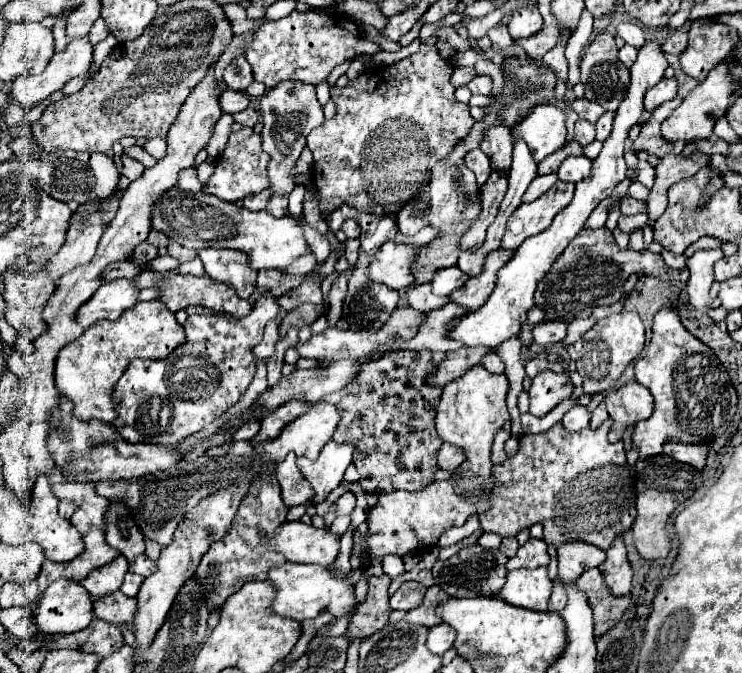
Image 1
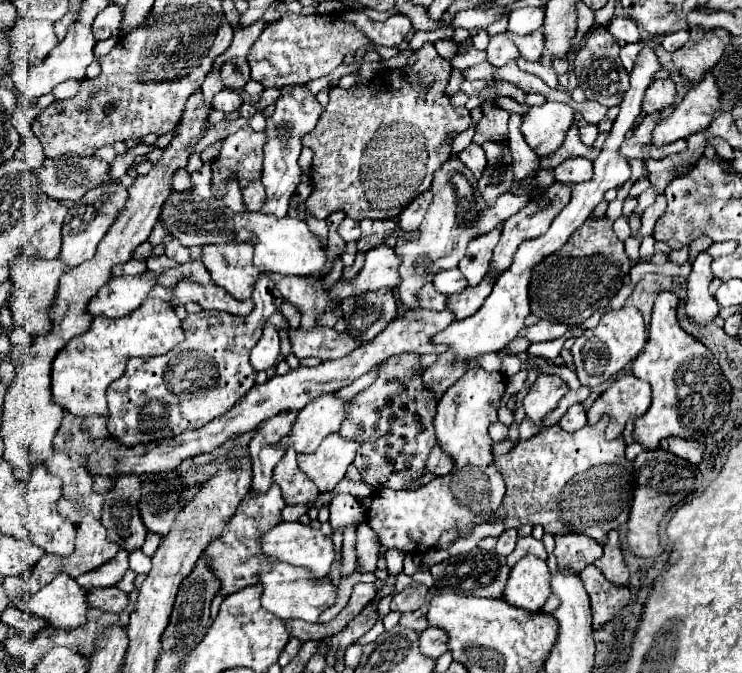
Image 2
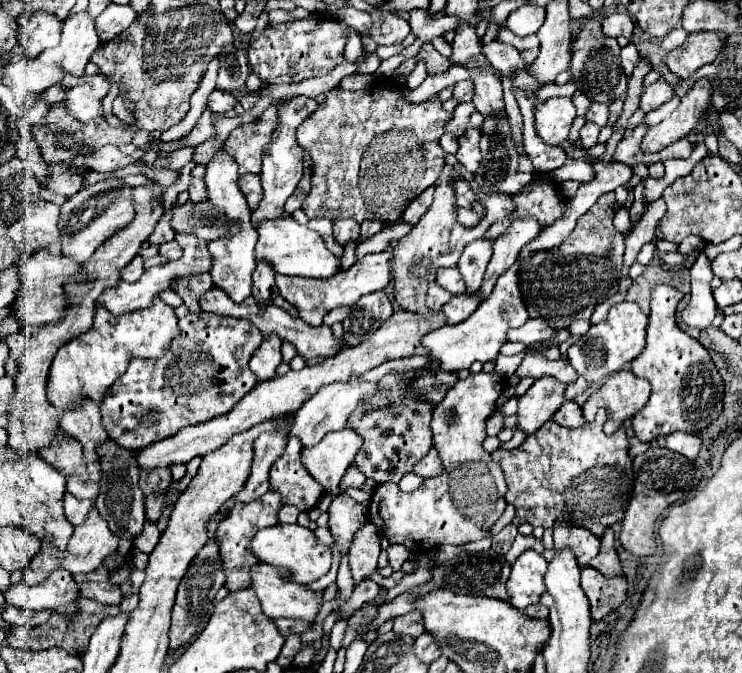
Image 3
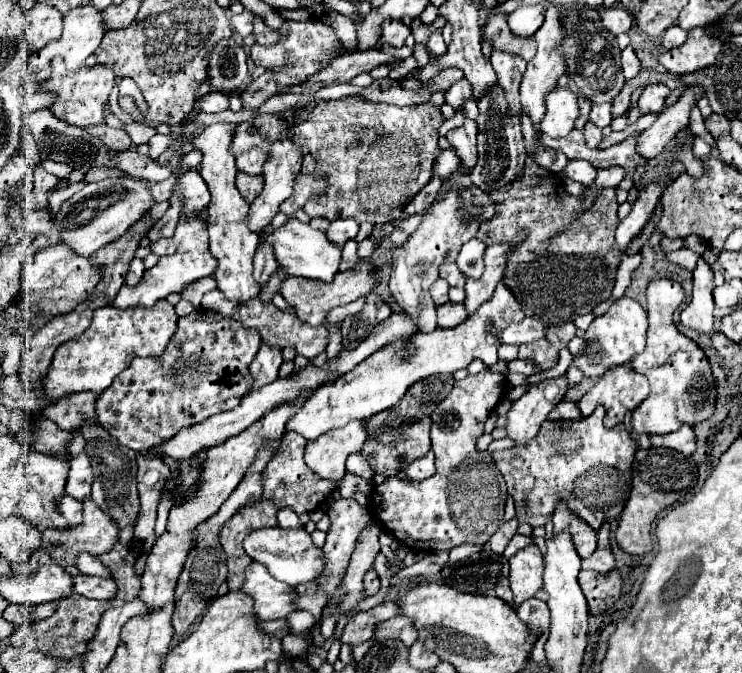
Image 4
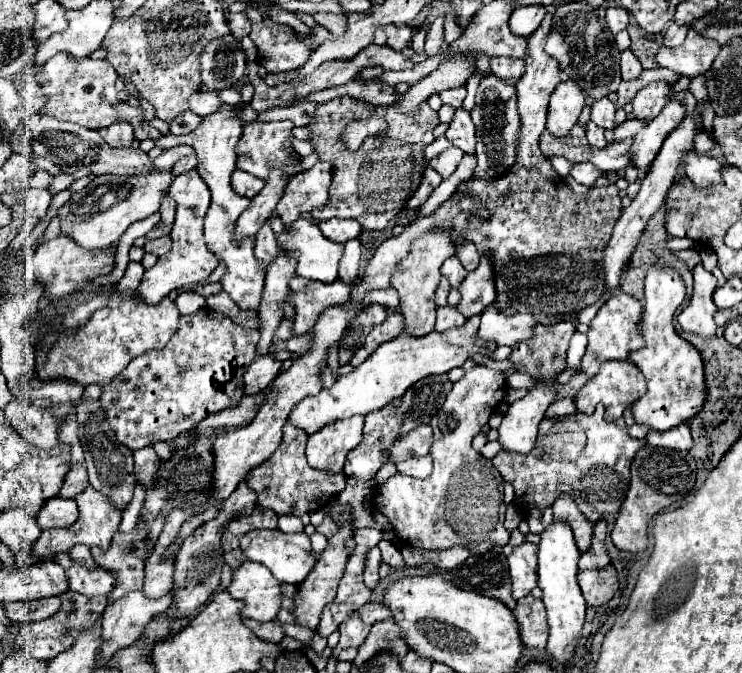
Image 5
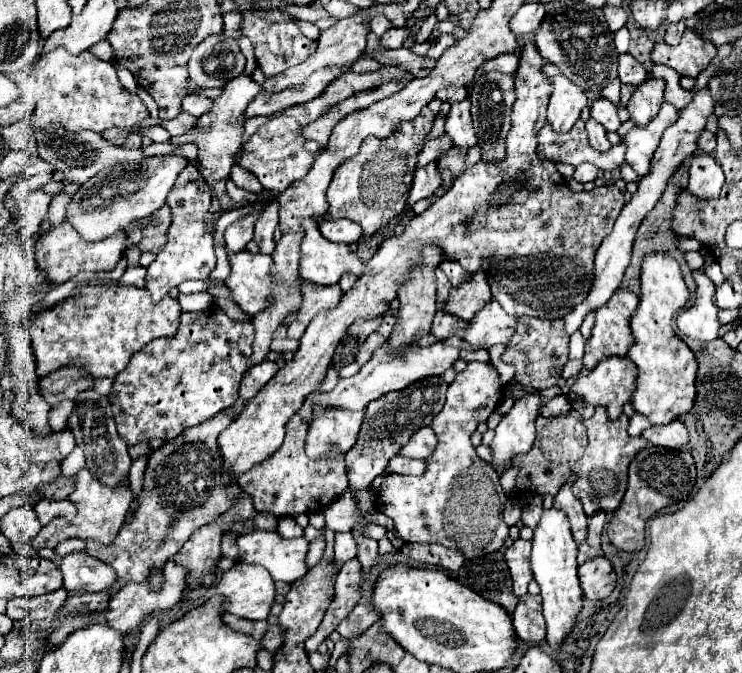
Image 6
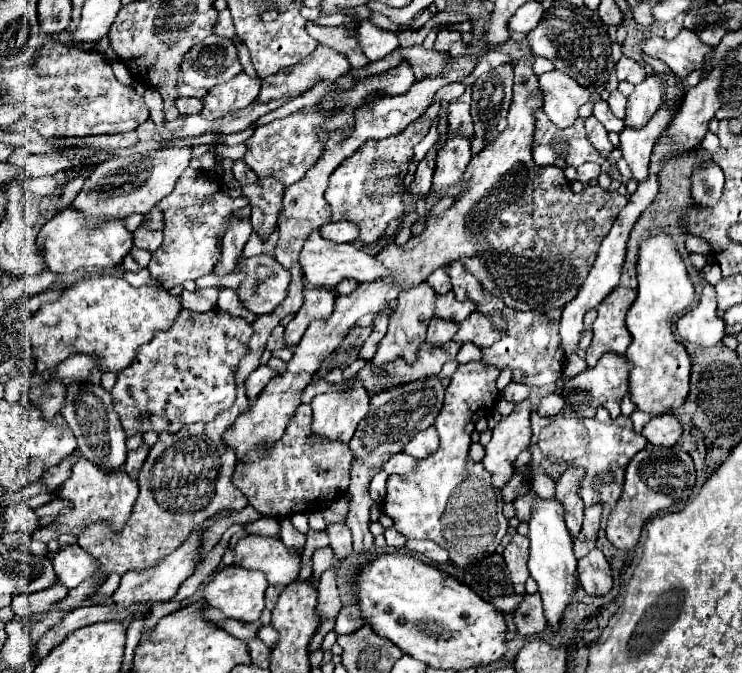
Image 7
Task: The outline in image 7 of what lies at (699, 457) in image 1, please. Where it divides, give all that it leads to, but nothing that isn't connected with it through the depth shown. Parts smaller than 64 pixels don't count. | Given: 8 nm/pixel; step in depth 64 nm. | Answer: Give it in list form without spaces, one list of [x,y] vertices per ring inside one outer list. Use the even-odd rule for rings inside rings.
[[[666,412],[666,414],[660,414],[660,416],[652,416],[650,422],[644,426],[642,434],[652,444],[674,446],[676,440],[680,438],[680,434],[682,434],[682,426],[672,414]]]

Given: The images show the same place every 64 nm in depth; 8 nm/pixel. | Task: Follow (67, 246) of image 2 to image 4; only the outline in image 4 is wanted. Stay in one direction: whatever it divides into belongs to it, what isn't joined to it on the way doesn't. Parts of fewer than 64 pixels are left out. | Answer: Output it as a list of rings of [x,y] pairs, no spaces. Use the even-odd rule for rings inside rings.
[[[126,176],[106,178],[96,184],[86,184],[76,196],[66,200],[56,214],[56,228],[60,230],[64,244],[74,252],[80,256],[92,256],[98,248],[124,236],[154,204],[148,180],[132,180]]]

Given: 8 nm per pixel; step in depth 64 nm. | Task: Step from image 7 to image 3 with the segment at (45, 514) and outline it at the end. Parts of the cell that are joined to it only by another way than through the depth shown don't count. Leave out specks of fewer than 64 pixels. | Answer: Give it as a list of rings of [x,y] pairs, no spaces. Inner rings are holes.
[[[68,492],[64,494],[64,512],[66,512],[66,518],[70,520],[72,526],[78,526],[86,520],[86,514],[88,514],[90,506],[92,506],[90,500],[78,500]]]

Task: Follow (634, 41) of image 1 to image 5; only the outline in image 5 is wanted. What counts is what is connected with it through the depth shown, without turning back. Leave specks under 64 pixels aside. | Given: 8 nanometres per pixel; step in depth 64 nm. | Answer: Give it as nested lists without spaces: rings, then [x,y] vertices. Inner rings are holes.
[[[610,6],[606,10],[606,24],[610,28],[610,32],[618,34],[620,30],[624,30],[628,26],[628,12],[624,8],[618,6]]]

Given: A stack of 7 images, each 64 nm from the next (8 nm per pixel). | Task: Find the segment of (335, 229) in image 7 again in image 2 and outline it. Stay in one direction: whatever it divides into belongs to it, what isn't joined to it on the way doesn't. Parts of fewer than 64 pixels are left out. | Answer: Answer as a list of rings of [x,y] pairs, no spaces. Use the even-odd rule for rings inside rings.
[[[344,218],[338,226],[338,234],[344,242],[352,242],[352,240],[360,240],[360,224],[352,218]]]

